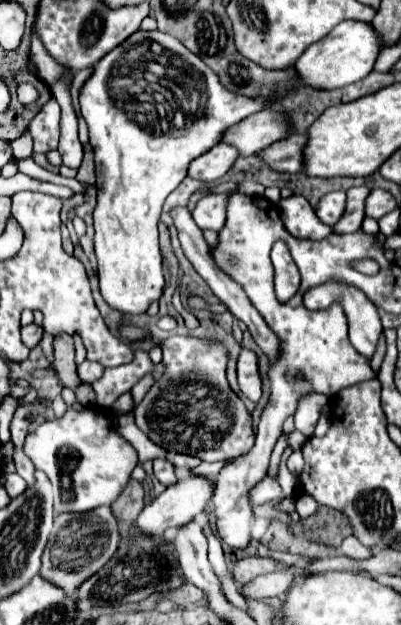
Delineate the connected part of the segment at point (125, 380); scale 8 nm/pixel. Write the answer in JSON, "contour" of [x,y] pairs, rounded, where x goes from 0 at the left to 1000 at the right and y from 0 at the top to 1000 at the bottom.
{"contour":[[[339,562],[334,578],[324,578],[319,584],[264,590],[259,600],[229,613],[229,622],[239,626],[239,645],[249,651],[279,651],[279,645],[304,629],[324,626],[349,603],[359,603],[364,597],[399,597],[404,587],[409,587],[404,581],[379,584],[369,565]]]}

